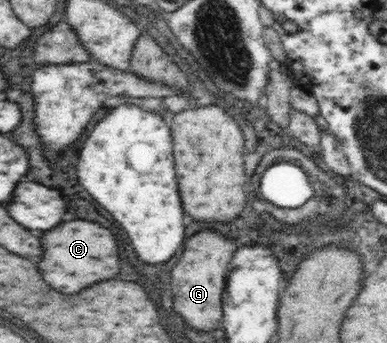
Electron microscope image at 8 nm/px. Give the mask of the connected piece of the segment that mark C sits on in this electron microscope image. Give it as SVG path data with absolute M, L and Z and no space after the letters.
M66 221L42 235L44 255L38 263L42 277L52 289L72 295L94 283L106 281L112 275L120 275L120 249L116 235L92 221Z

